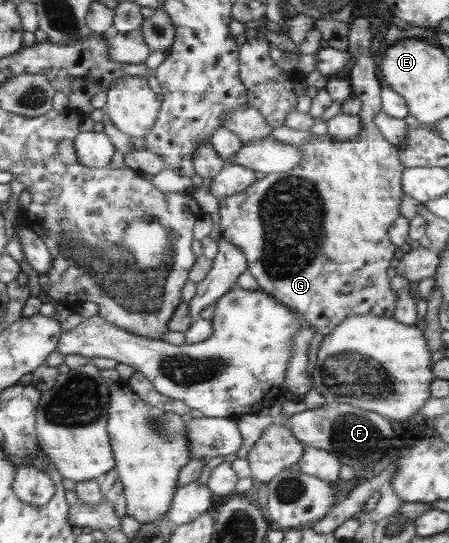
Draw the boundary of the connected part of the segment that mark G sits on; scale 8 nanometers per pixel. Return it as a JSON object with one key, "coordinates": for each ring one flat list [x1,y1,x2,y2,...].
{"coordinates":[[356,17,348,25,348,49,349,56,353,57,353,67,349,70,349,80,351,94,360,100,360,109,358,117,360,120,360,131,355,140,352,141,337,141,327,133,323,135,313,135,310,141,296,146,300,152,300,161,287,172,276,172,265,175,256,183,253,183,245,192,235,196,227,196,219,202,220,212,217,215,219,219,220,236,225,237,227,241,233,243,235,247,241,248,247,254,247,261,249,261,249,273,257,280,258,286,264,290,265,293,271,294,275,299,287,305,294,312,298,313,311,327,314,327,317,333,329,336,333,332,333,328,337,326,344,318,351,315,375,315,383,317,391,317,395,308,396,296,390,289,389,279,386,270,389,263,393,259,393,250,395,245,389,241,388,229,397,217,399,217,399,203,401,203,402,188,400,183,400,176,404,169,397,156,397,151,394,146,391,146,386,140,383,140,378,128,375,128,372,118,380,111,379,91,381,86,379,80,375,76,375,62,371,57,369,51,369,42,371,34,369,33,369,22,366,17]]}

